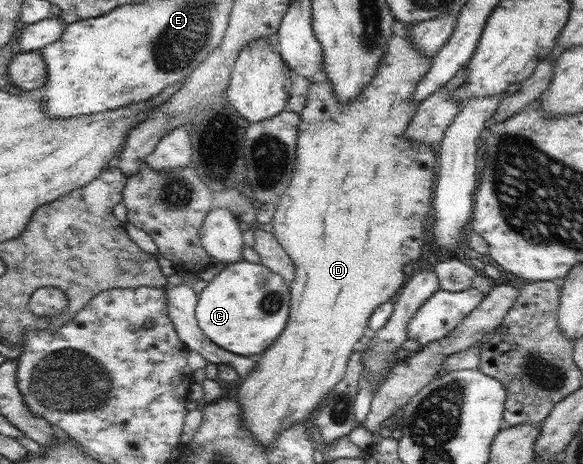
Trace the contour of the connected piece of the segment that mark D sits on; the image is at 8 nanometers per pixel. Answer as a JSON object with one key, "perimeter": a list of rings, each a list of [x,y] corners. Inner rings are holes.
{"perimeter":[[[403,22],[401,35],[393,35],[388,39],[387,51],[381,56],[375,79],[369,83],[357,99],[353,99],[347,105],[341,105],[335,97],[335,91],[331,87],[331,83],[326,79],[326,76],[321,75],[317,81],[313,82],[309,91],[307,91],[307,103],[305,109],[300,114],[300,124],[298,127],[298,141],[295,169],[284,193],[281,194],[279,203],[276,205],[272,219],[274,227],[273,235],[278,239],[278,242],[283,246],[283,249],[292,259],[296,269],[296,276],[293,283],[290,285],[290,314],[289,323],[285,327],[285,331],[279,335],[279,339],[275,339],[275,343],[263,353],[261,357],[261,365],[257,365],[252,369],[248,376],[243,379],[239,387],[238,397],[235,398],[242,407],[242,420],[246,428],[255,436],[264,446],[270,446],[275,438],[285,431],[291,424],[295,422],[303,422],[307,415],[314,409],[319,409],[321,403],[328,398],[329,393],[333,391],[335,385],[341,381],[341,378],[346,372],[348,361],[354,353],[357,341],[363,335],[368,334],[367,327],[373,311],[383,302],[389,301],[399,289],[405,284],[405,272],[403,267],[419,259],[421,255],[421,247],[423,247],[423,221],[432,212],[432,195],[434,190],[435,179],[435,163],[438,161],[436,148],[430,145],[415,145],[405,137],[405,129],[411,121],[411,117],[415,116],[418,103],[413,103],[411,98],[417,90],[417,84],[421,82],[432,66],[432,58],[423,55],[423,52],[412,42],[410,38],[410,29],[413,23]]]}

